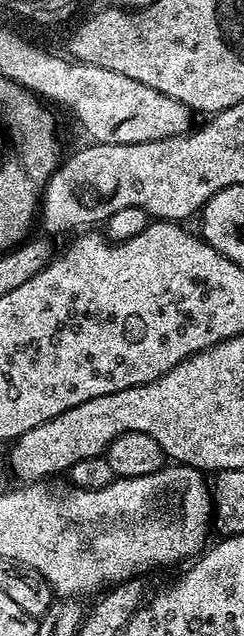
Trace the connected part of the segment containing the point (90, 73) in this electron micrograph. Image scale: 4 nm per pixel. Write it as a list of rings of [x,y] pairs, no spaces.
[[[33,43],[31,48],[26,48],[26,89],[51,105],[63,104],[82,123],[83,130],[90,135],[89,139],[93,143],[139,144],[149,140],[163,140],[169,136],[181,136],[191,131],[192,113],[189,108],[176,102],[176,98],[168,98],[168,94],[160,94],[152,90],[152,86],[136,82],[136,78],[116,74],[116,70],[104,70],[104,66],[82,64],[78,60],[63,56],[53,56],[37,43]]]

